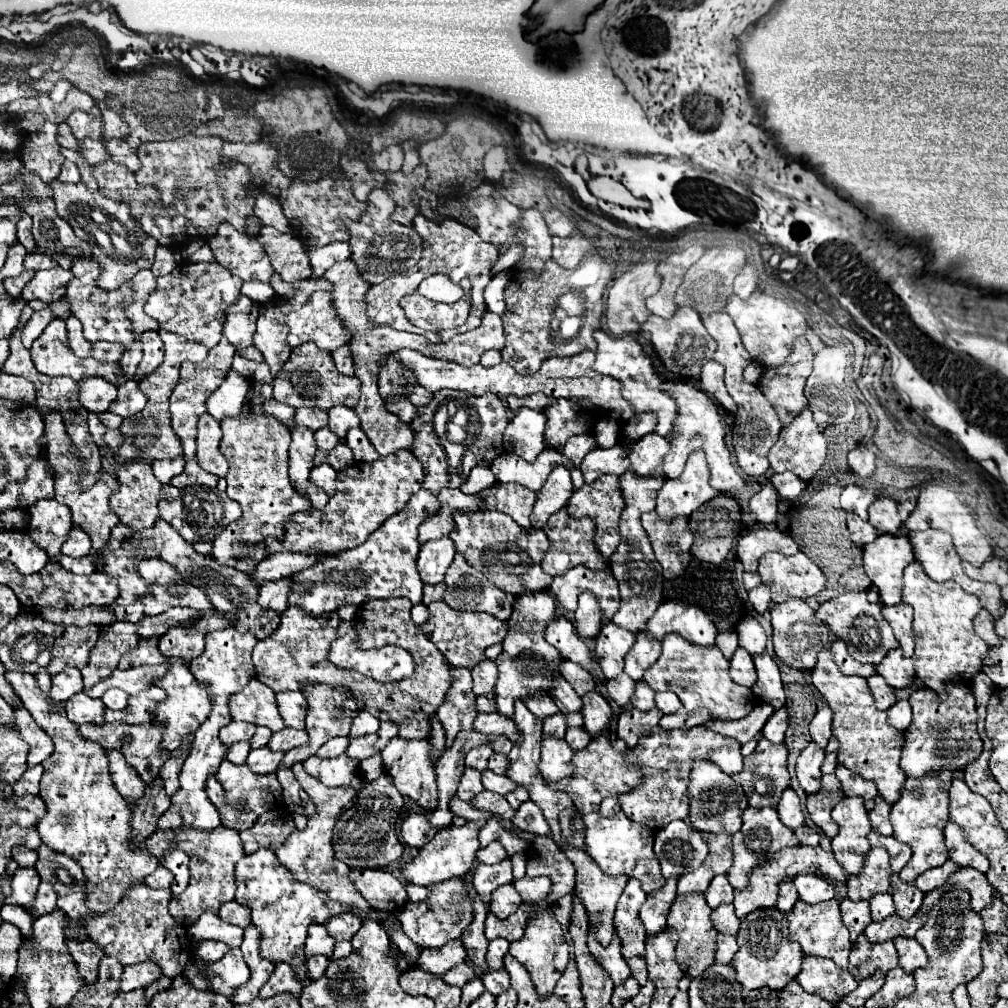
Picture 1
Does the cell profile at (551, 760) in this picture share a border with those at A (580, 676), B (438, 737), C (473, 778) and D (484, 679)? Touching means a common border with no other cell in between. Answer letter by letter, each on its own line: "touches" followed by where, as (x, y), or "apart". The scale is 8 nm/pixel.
A: apart
B: apart
C: apart
D: apart

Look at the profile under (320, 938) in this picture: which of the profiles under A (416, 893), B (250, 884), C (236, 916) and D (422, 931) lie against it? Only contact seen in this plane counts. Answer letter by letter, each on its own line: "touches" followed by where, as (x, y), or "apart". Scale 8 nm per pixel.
A: apart
B: touches (306, 936)
C: apart
D: apart

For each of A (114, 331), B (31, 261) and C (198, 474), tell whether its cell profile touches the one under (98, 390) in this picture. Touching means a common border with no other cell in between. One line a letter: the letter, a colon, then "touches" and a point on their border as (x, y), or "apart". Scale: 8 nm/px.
A: apart
B: apart
C: apart

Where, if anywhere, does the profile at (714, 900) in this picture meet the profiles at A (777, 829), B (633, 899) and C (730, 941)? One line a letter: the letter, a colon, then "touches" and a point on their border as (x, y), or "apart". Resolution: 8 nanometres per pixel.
A: touches (730, 882)
B: apart
C: apart

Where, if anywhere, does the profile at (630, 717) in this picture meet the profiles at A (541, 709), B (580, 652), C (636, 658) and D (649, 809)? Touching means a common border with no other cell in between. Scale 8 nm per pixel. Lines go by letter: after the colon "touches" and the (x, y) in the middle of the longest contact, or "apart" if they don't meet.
A: apart
B: apart
C: apart
D: touches (642, 737)

